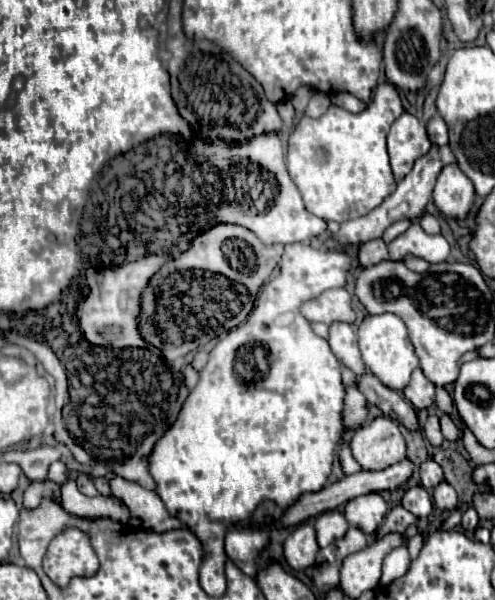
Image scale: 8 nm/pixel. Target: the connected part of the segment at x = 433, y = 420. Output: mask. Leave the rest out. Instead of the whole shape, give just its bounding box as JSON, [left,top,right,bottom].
[423,414,443,446]

